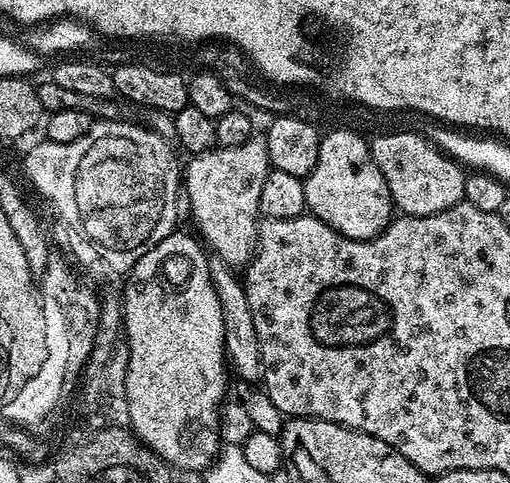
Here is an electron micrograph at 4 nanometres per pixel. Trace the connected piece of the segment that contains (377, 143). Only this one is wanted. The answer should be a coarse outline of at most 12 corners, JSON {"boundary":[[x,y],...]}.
{"boundary":[[418,134],[370,138],[411,218],[464,199],[463,167]]}

